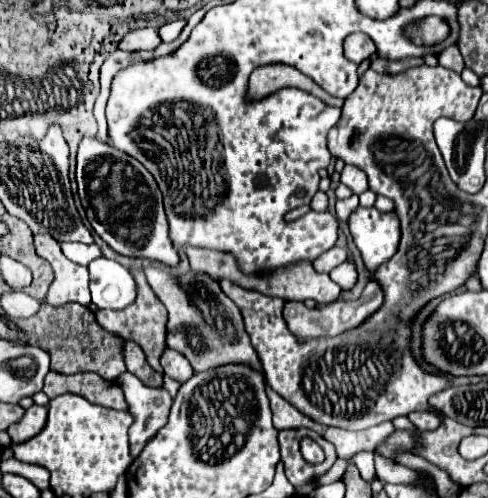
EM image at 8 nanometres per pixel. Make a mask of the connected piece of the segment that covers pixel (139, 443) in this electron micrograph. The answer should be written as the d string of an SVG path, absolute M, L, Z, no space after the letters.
M124 372L118 378L126 394L126 402L130 412L134 414L134 424L130 426L130 454L136 458L146 442L150 440L156 430L160 430L168 422L168 412L172 406L172 398L166 388L152 388L144 386L134 374Z

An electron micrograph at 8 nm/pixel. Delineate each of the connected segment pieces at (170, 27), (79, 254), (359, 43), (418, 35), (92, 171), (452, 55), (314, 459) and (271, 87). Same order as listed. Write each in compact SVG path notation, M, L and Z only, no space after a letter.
M174 20L174 22L166 22L160 30L158 30L158 34L160 34L160 38L162 38L162 42L172 42L174 38L178 38L178 34L180 34L180 30L186 26L186 22L184 20Z
M62 242L62 252L76 264L88 266L90 260L100 256L100 248L96 244L80 244L80 242Z
M354 32L344 40L344 56L356 64L370 58L374 52L376 52L374 42L370 40L370 36L364 36L362 32Z
M424 18L406 28L408 38L416 44L436 44L448 36L448 24L442 18Z
M86 136L78 144L76 182L88 222L112 250L124 256L158 260L168 266L178 264L178 252L168 238L162 192L152 174L138 160L98 138Z
M456 44L446 46L444 52L438 54L438 62L440 62L440 66L450 68L454 72L462 72L464 70L464 60L462 60L462 54L460 54L460 50L458 50Z
M304 438L304 440L301 440L300 451L301 454L304 454L304 460L308 460L310 464L324 462L324 450L312 438Z
M272 64L272 66L260 66L250 74L250 86L248 86L248 94L246 100L256 102L262 100L282 88L300 88L306 90L314 96L318 96L326 106L340 106L342 100L326 94L322 88L316 86L314 80L310 80L308 76L300 74L296 68L292 66L284 66L284 64Z

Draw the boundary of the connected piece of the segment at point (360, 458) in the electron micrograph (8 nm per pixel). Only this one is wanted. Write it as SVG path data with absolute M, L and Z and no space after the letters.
M358 452L354 458L352 458L352 464L358 468L358 470L364 470L364 480L366 482L372 482L374 478L374 452Z

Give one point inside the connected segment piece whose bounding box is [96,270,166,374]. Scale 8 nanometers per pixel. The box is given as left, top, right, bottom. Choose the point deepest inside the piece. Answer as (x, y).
(144, 322)

